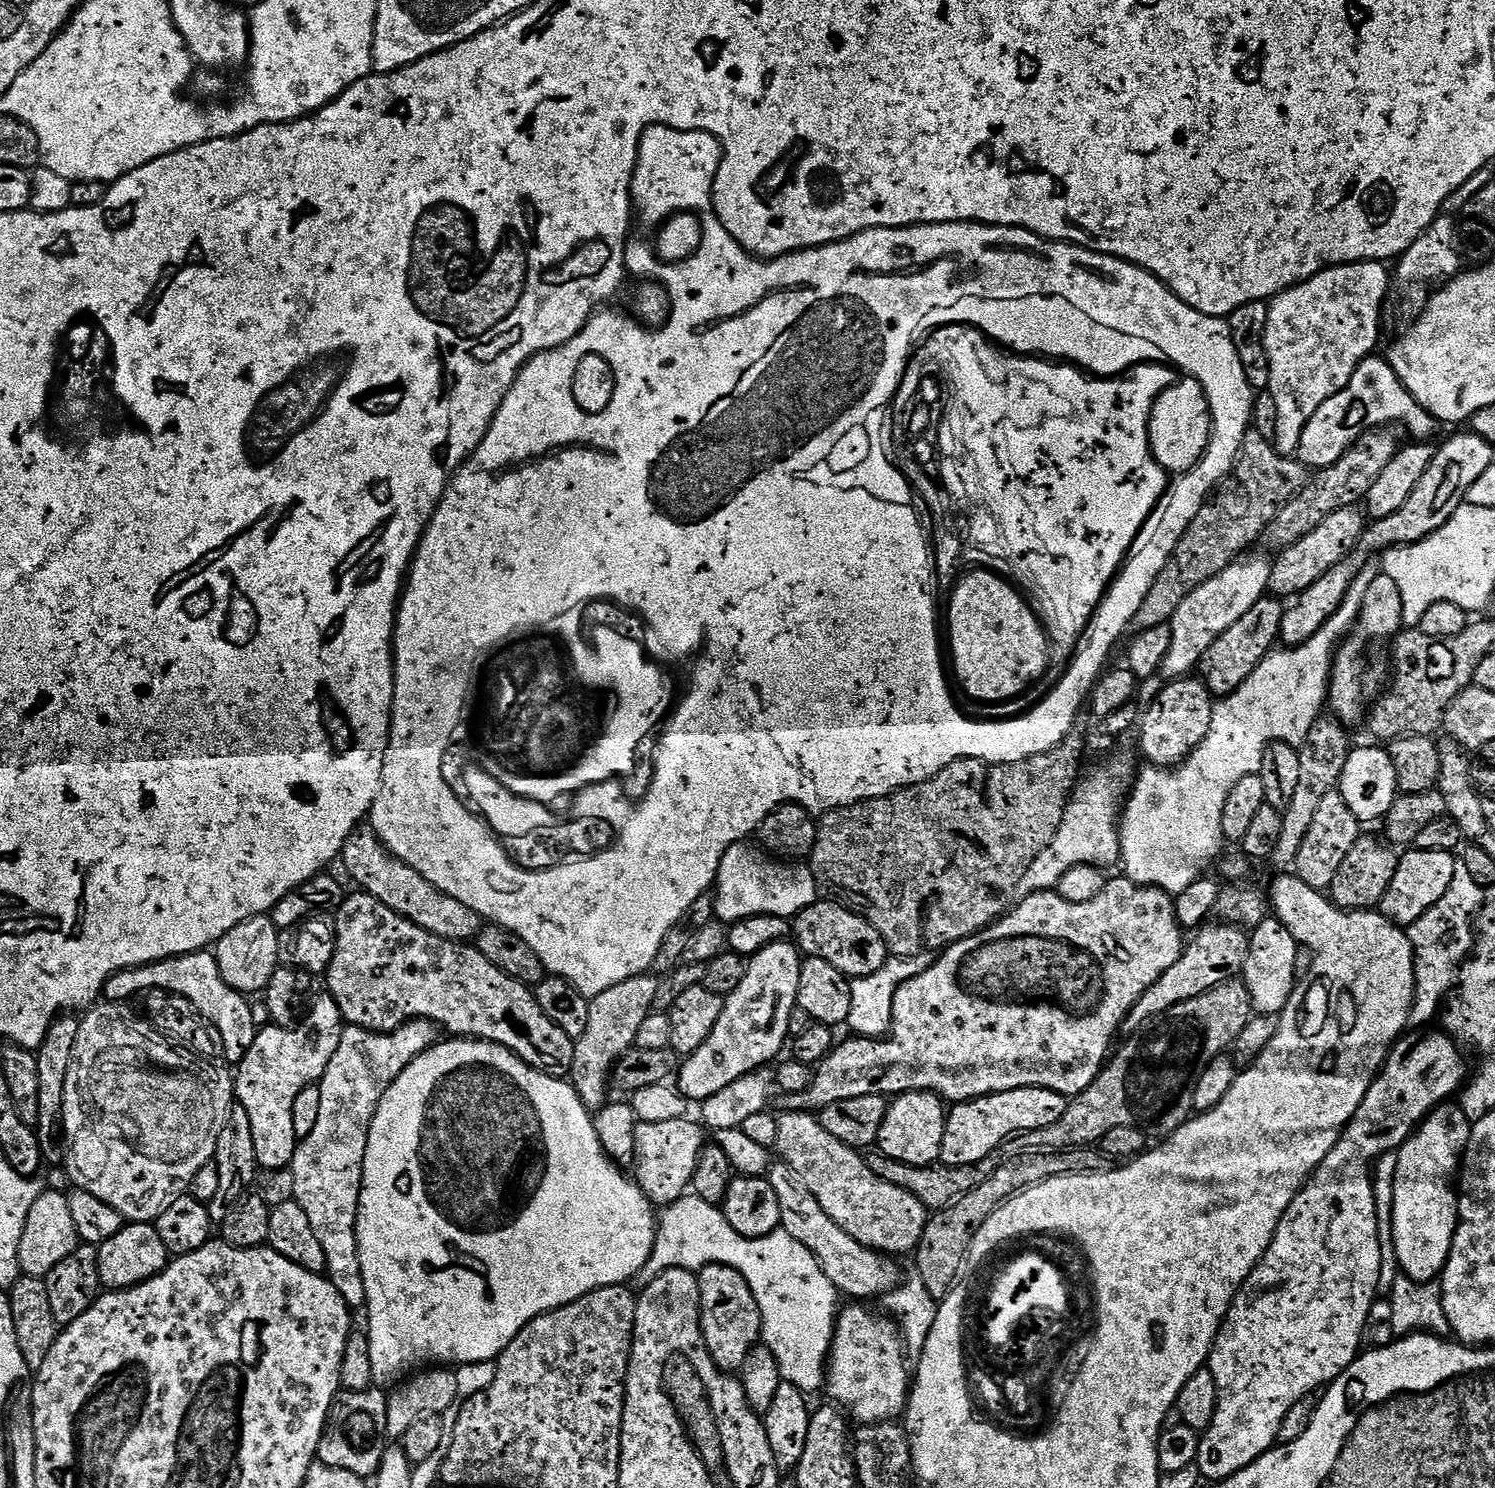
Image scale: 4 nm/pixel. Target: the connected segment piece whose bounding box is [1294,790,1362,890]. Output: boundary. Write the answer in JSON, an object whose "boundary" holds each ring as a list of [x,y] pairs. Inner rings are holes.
{"boundary":[[[1333,790],[1318,802],[1318,810],[1314,810],[1314,820],[1302,838],[1302,844],[1296,855],[1294,865],[1295,875],[1306,886],[1317,890],[1331,889],[1334,874],[1344,864],[1346,854],[1350,854],[1350,846],[1362,834],[1362,824],[1354,818],[1350,806],[1340,796],[1339,791]]]}

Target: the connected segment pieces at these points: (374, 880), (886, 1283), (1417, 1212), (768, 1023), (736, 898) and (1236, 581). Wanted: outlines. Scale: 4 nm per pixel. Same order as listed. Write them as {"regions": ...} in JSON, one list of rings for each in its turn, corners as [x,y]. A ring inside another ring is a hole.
{"regions":[[[[357,831],[348,839],[342,853],[342,861],[344,860],[345,870],[364,887],[361,889],[367,895],[381,900],[399,916],[406,917],[422,930],[440,936],[443,940],[472,942],[481,935],[482,917],[477,912],[458,902],[458,898],[450,898],[442,890],[435,888],[430,881],[422,878],[422,874],[418,874],[418,870],[403,864],[388,851],[375,831],[364,831]]],[[[773,1163],[766,1173],[766,1178],[774,1186],[774,1194],[778,1194],[778,1206],[782,1210],[780,1228],[790,1234],[794,1242],[810,1250],[810,1254],[820,1264],[824,1276],[836,1287],[837,1293],[844,1295],[845,1292],[846,1295],[852,1296],[848,1298],[880,1298],[898,1288],[896,1279],[900,1276],[900,1268],[892,1261],[895,1259],[891,1255],[877,1252],[874,1248],[867,1248],[862,1242],[846,1234],[846,1230],[834,1223],[830,1214],[822,1210],[822,1206],[818,1206],[814,1194],[810,1194],[803,1182],[792,1175],[787,1164]]],[[[1444,1106],[1437,1107],[1435,1110],[1428,1113],[1424,1117],[1422,1123],[1419,1125],[1420,1128],[1411,1133],[1403,1141],[1404,1144],[1400,1148],[1400,1153],[1396,1156],[1396,1177],[1392,1180],[1392,1213],[1390,1213],[1390,1219],[1392,1222],[1392,1247],[1396,1250],[1396,1262],[1397,1265],[1402,1269],[1403,1275],[1409,1276],[1412,1280],[1418,1280],[1421,1282],[1432,1282],[1437,1279],[1443,1273],[1444,1264],[1448,1261],[1448,1251],[1452,1249],[1452,1236],[1456,1232],[1456,1225],[1458,1223],[1458,1196],[1448,1183],[1453,1183],[1454,1177],[1458,1172],[1458,1165],[1462,1160],[1462,1132],[1456,1129],[1456,1116],[1452,1112],[1447,1112]]],[[[792,942],[771,944],[748,960],[746,978],[742,978],[734,994],[726,997],[718,1026],[714,1026],[710,1038],[702,1042],[700,1049],[680,1065],[678,1089],[685,1100],[709,1100],[738,1078],[768,1066],[783,1050],[784,1043],[786,1048],[790,1040],[790,1014],[797,1006],[801,963],[801,953]]],[[[744,842],[731,844],[720,862],[720,870],[714,881],[714,916],[717,921],[731,926],[751,916],[792,918],[806,906],[816,903],[818,889],[811,867],[784,866],[780,869],[781,865],[769,859],[759,847],[747,848],[746,845]]],[[[1241,557],[1235,564],[1208,579],[1178,606],[1170,621],[1171,650],[1162,669],[1165,679],[1173,680],[1189,675],[1189,671],[1195,669],[1206,650],[1216,641],[1216,637],[1246,614],[1251,606],[1263,599],[1267,593],[1272,563],[1268,558],[1250,557]]]]}

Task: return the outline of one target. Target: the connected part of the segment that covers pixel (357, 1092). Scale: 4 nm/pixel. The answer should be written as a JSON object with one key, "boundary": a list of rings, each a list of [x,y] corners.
{"boundary":[[[413,1021],[393,1032],[367,1032],[365,1028],[345,1027],[338,1050],[318,1084],[322,1094],[318,1126],[297,1143],[290,1165],[296,1179],[296,1204],[306,1210],[306,1218],[310,1218],[310,1226],[314,1226],[314,1235],[322,1242],[322,1250],[326,1250],[326,1275],[353,1310],[363,1309],[368,1303],[356,1237],[368,1127],[372,1125],[384,1091],[397,1080],[407,1064],[437,1043],[436,1032],[428,1021]]]}

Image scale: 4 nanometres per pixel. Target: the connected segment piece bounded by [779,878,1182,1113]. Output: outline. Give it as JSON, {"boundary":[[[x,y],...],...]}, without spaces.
{"boundary":[[[1119,878],[1120,880],[1109,879],[1105,883],[1103,890],[1098,894],[1098,898],[1090,898],[1090,902],[1066,902],[1055,891],[1039,891],[1031,896],[1027,896],[1019,901],[1016,908],[1013,907],[1011,911],[1007,913],[1003,918],[996,921],[995,924],[984,929],[983,932],[978,932],[974,936],[967,936],[965,940],[959,940],[958,943],[952,944],[951,947],[945,949],[940,955],[940,960],[936,960],[928,969],[925,970],[921,976],[916,976],[905,979],[902,985],[897,989],[896,996],[893,998],[893,1014],[891,1024],[891,1036],[892,1040],[885,1039],[883,1042],[873,1042],[868,1038],[851,1038],[845,1044],[837,1043],[829,1052],[826,1059],[820,1061],[818,1065],[818,1071],[812,1077],[812,1083],[808,1085],[805,1092],[790,1092],[781,1095],[779,1098],[781,1109],[784,1112],[805,1112],[809,1110],[819,1110],[830,1106],[834,1102],[846,1102],[850,1098],[866,1098],[867,1096],[882,1096],[885,1098],[895,1098],[906,1092],[930,1092],[933,1094],[939,1094],[945,1101],[948,1102],[963,1102],[965,1100],[974,1100],[977,1096],[991,1096],[994,1092],[1009,1092],[1015,1088],[1049,1088],[1055,1092],[1061,1092],[1063,1096],[1074,1097],[1077,1096],[1082,1090],[1086,1090],[1094,1082],[1096,1075],[1100,1073],[1101,1068],[1104,1067],[1106,1061],[1109,1059],[1110,1053],[1108,1053],[1108,1047],[1112,1044],[1112,1039],[1116,1036],[1116,1031],[1121,1031],[1124,1020],[1128,1017],[1128,1011],[1135,1006],[1138,1002],[1138,998],[1147,990],[1151,984],[1158,982],[1158,978],[1164,973],[1164,971],[1170,966],[1174,966],[1174,962],[1180,957],[1182,951],[1182,943],[1180,944],[1180,935],[1182,935],[1182,929],[1176,922],[1176,905],[1173,897],[1169,893],[1165,892],[1162,888],[1155,886],[1138,886],[1134,881],[1127,878]]]}

